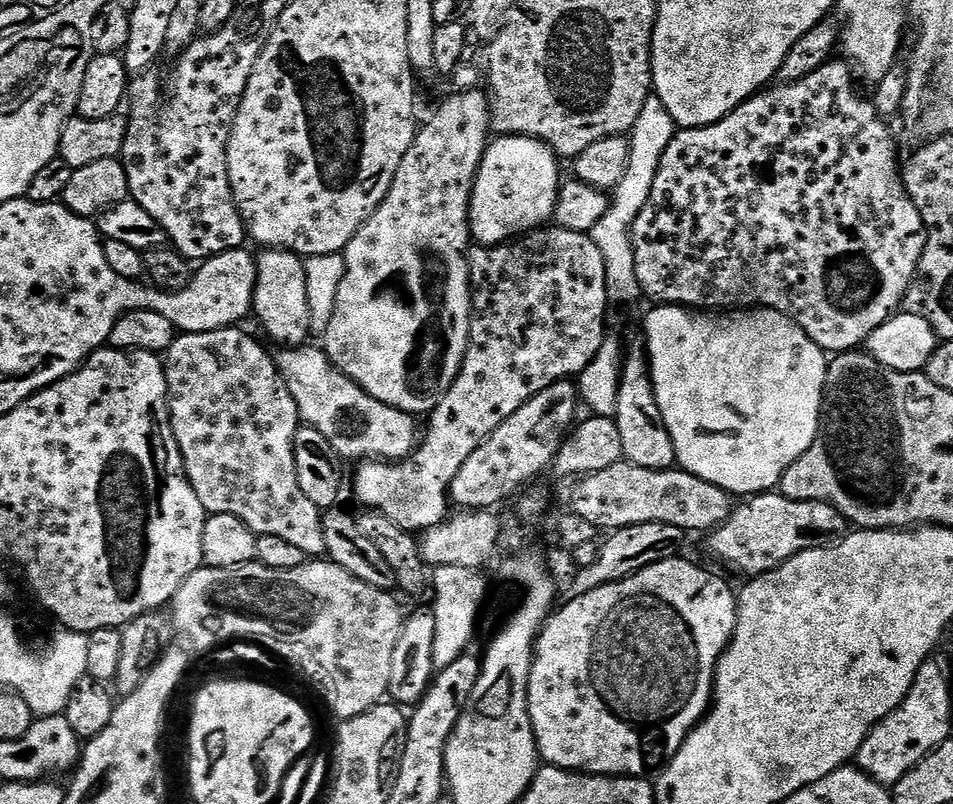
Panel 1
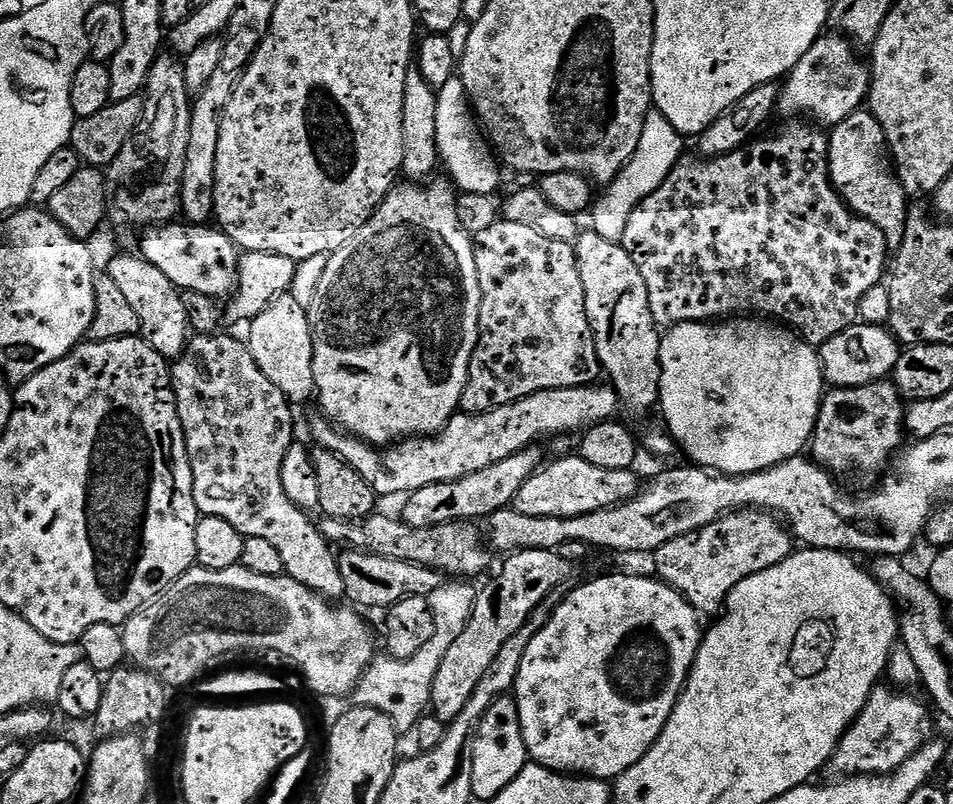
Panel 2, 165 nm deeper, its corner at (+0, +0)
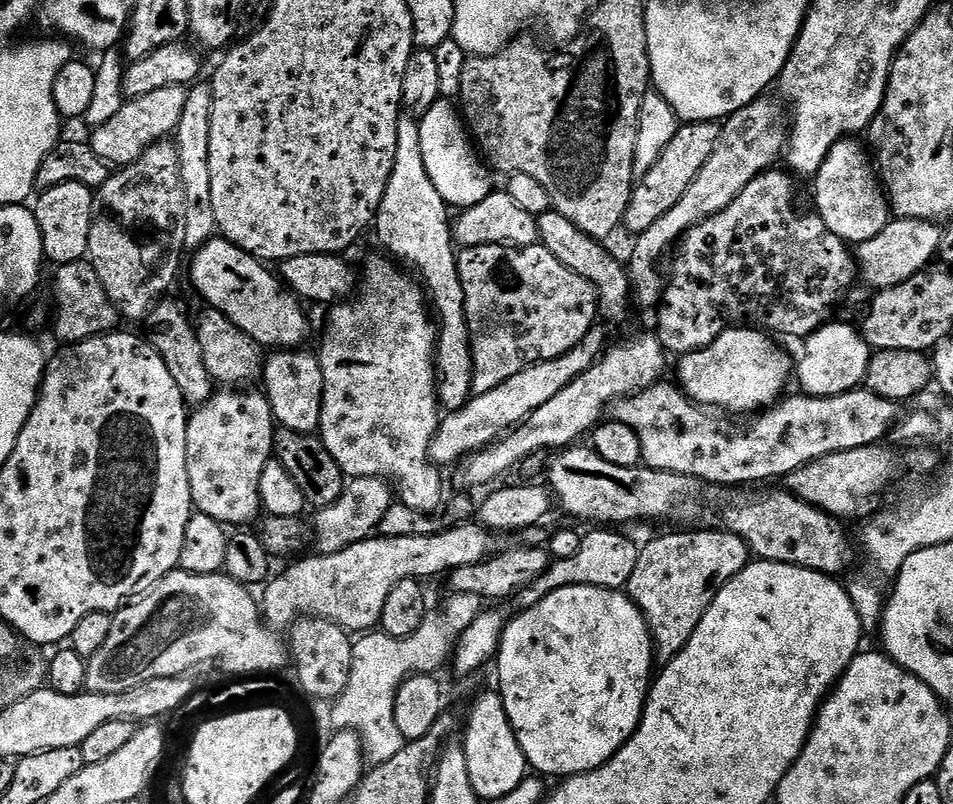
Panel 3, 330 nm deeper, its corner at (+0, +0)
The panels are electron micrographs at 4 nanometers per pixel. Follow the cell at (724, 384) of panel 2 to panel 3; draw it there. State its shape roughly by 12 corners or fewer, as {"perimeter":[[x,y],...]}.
{"perimeter":[[755,326],[679,357],[696,403],[756,414],[785,395],[794,360]]}

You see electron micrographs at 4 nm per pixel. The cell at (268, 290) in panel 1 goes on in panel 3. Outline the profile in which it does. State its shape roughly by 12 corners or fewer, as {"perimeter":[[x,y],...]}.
{"perimeter":[[276,350],[263,387],[276,423],[315,433],[324,379],[315,355]]}

